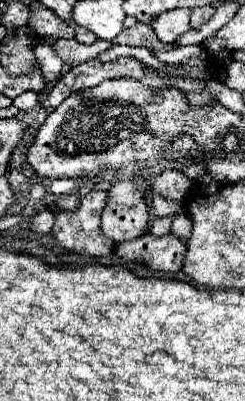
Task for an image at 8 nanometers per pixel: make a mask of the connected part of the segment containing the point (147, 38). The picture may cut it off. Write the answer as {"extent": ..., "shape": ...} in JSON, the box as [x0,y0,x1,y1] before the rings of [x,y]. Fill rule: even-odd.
{"extent":[112,24,174,50],"shape":[[[136,24],[136,28],[126,28],[122,30],[112,44],[122,44],[122,46],[144,46],[144,48],[156,48],[156,50],[172,50],[174,46],[164,46],[156,40],[156,34],[152,28],[146,24]]]}

